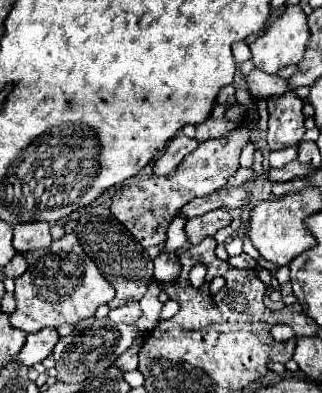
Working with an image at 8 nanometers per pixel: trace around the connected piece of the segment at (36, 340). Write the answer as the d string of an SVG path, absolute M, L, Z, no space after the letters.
M46 328L46 330L38 330L34 334L28 334L26 344L22 346L22 350L16 358L20 364L34 366L52 354L54 342L58 342L58 340L60 340L60 334L56 328L54 330Z

